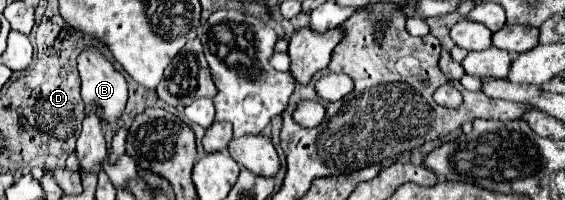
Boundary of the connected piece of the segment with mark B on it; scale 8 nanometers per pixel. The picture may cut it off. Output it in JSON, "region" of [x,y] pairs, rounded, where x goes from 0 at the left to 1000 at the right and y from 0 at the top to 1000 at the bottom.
{"region":[[[150,250],[140,280],[136,340],[140,340],[140,370],[143,370],[143,490],[147,490],[147,520],[150,520],[150,560],[179,580],[182,620],[204,620],[207,590],[218,570],[221,510],[225,510],[221,390],[172,250]]]}

